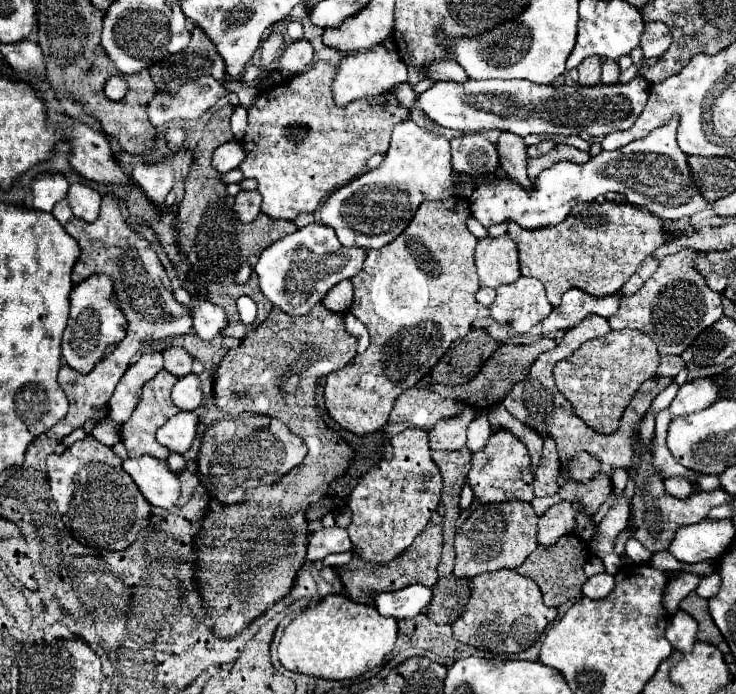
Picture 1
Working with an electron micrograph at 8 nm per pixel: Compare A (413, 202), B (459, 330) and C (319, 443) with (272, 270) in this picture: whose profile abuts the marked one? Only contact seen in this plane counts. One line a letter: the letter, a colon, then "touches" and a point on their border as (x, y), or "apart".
A: touches (340, 241)
B: touches (362, 266)
C: touches (299, 315)

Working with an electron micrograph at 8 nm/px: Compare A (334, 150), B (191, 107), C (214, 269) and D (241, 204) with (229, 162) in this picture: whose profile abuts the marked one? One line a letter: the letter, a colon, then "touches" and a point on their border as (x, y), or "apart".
A: touches (244, 151)
B: apart
C: touches (212, 154)
D: apart

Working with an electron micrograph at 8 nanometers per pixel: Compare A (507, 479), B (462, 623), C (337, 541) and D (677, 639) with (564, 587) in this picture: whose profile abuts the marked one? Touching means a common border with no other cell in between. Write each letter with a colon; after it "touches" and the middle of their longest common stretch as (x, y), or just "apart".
A: apart
B: touches (537, 588)
C: apart
D: apart

